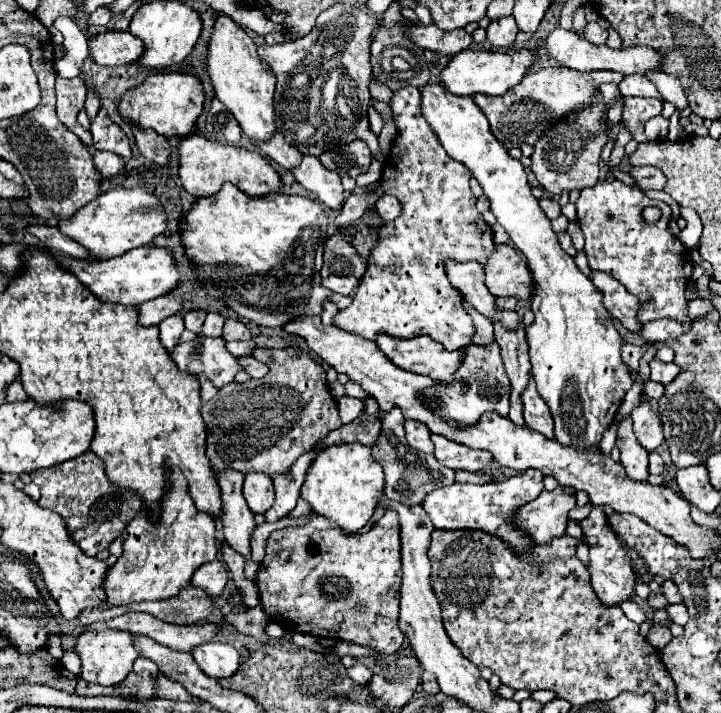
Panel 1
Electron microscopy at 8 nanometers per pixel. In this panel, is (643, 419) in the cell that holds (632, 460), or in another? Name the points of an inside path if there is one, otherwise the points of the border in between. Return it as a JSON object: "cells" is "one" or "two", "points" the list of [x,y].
{"cells":"two","points":[[630,416],[632,418],[632,421],[634,422],[634,433],[636,434],[638,441],[649,452]]}

